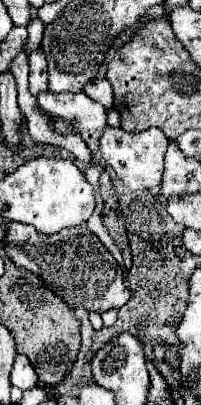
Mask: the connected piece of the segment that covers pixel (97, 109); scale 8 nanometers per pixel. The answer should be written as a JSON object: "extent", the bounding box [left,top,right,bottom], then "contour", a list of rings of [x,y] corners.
{"extent":[38,93,108,157],"contour":[[[40,93],[38,103],[50,115],[62,115],[70,123],[78,123],[78,133],[86,141],[90,153],[98,157],[98,139],[108,125],[106,109],[86,93]]]}

